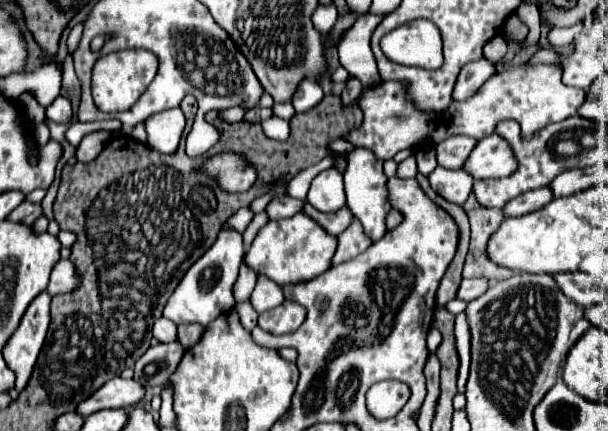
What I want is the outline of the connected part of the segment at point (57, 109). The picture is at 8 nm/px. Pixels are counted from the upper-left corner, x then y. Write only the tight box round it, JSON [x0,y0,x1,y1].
[47,96,71,122]

